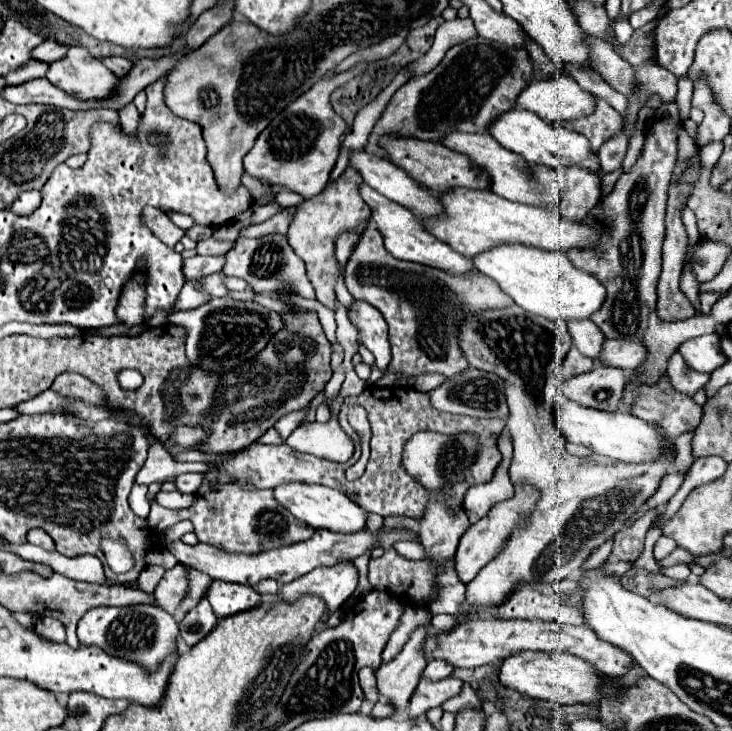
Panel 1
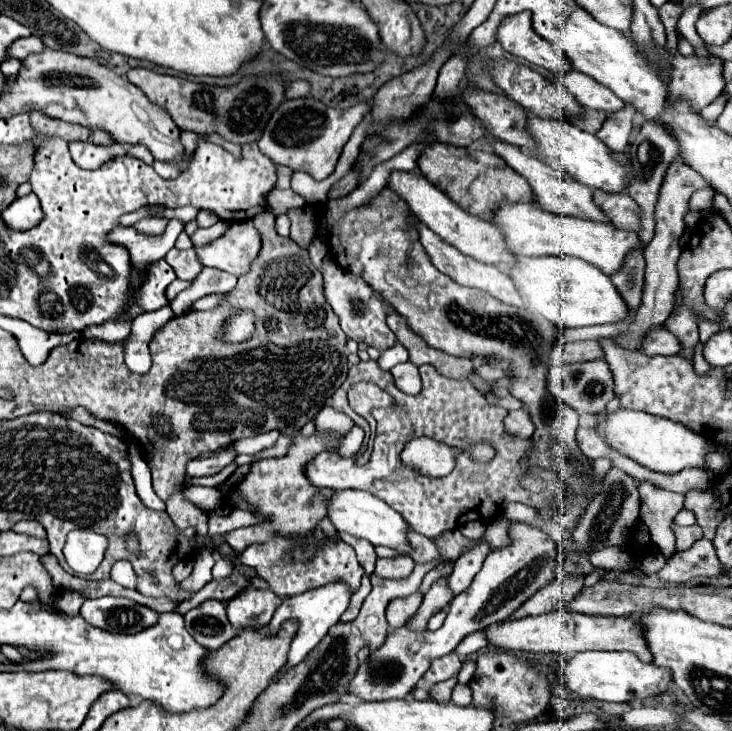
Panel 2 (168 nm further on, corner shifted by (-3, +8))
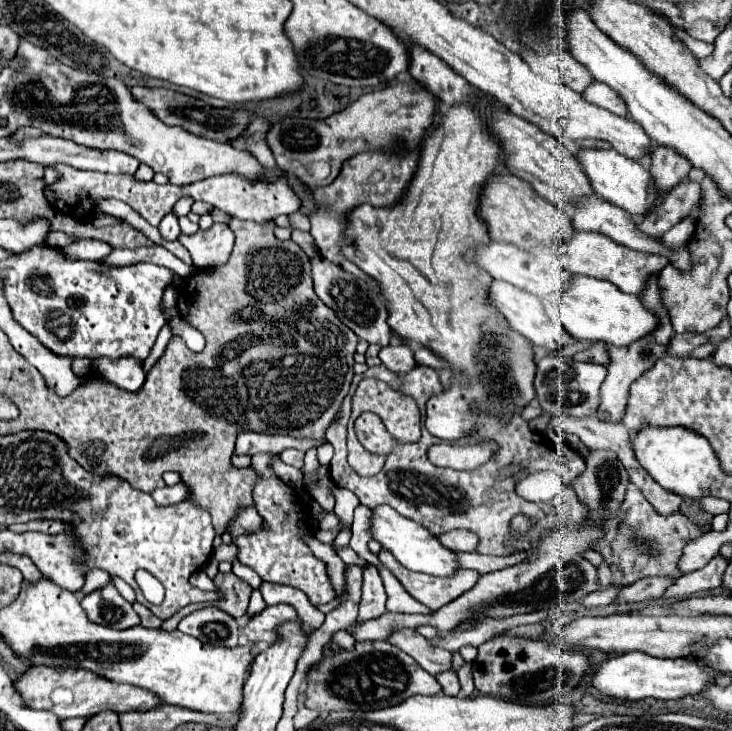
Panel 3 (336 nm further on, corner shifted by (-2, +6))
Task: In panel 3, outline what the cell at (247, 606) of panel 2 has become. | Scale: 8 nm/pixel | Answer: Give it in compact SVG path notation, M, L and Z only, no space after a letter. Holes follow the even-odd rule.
M276 604L266 606L260 614L254 614L248 618L248 624L244 626L244 632L250 642L256 644L272 644L278 638L276 624L280 620L298 620L296 612L288 604Z

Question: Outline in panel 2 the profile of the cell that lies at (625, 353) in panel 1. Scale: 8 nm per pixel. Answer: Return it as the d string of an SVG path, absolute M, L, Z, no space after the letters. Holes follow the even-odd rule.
M653 328L645 338L643 338L643 348L647 356L673 356L681 352L681 342L677 336L673 336L667 328Z

